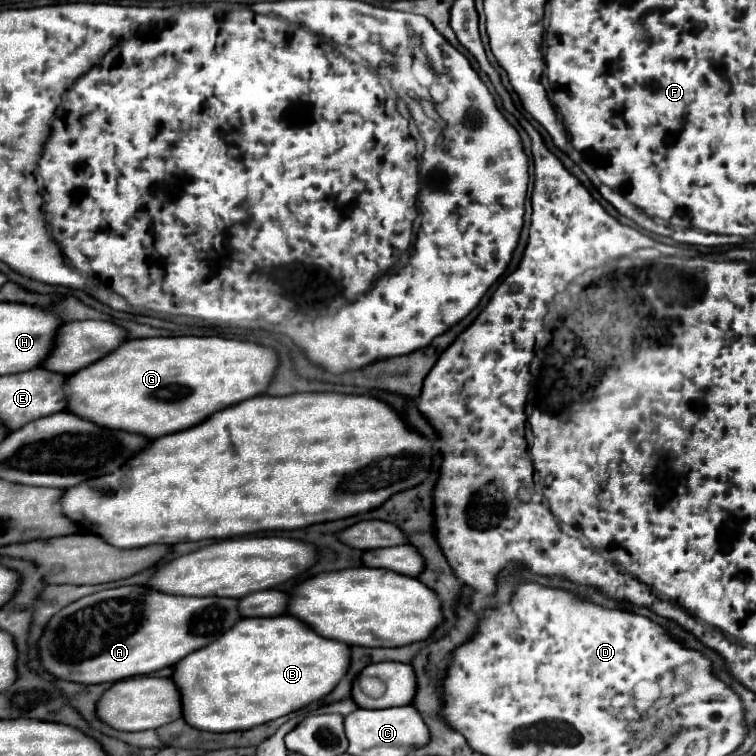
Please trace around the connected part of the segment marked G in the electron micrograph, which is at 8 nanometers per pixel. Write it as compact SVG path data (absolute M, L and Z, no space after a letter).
M170 336L126 340L110 354L102 356L84 370L78 370L66 378L66 410L102 428L142 434L148 440L154 440L156 436L196 426L216 410L262 394L268 388L276 372L276 366L278 356L274 350L252 342L238 342L218 336Z

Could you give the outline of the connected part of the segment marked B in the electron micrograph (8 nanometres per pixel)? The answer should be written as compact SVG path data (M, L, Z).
M282 614L274 618L244 618L222 634L216 642L194 650L174 666L172 680L180 690L184 720L208 732L234 732L250 730L280 716L286 716L314 700L324 698L346 674L350 664L350 646L326 640L314 630L304 626L304 622L294 616Z

